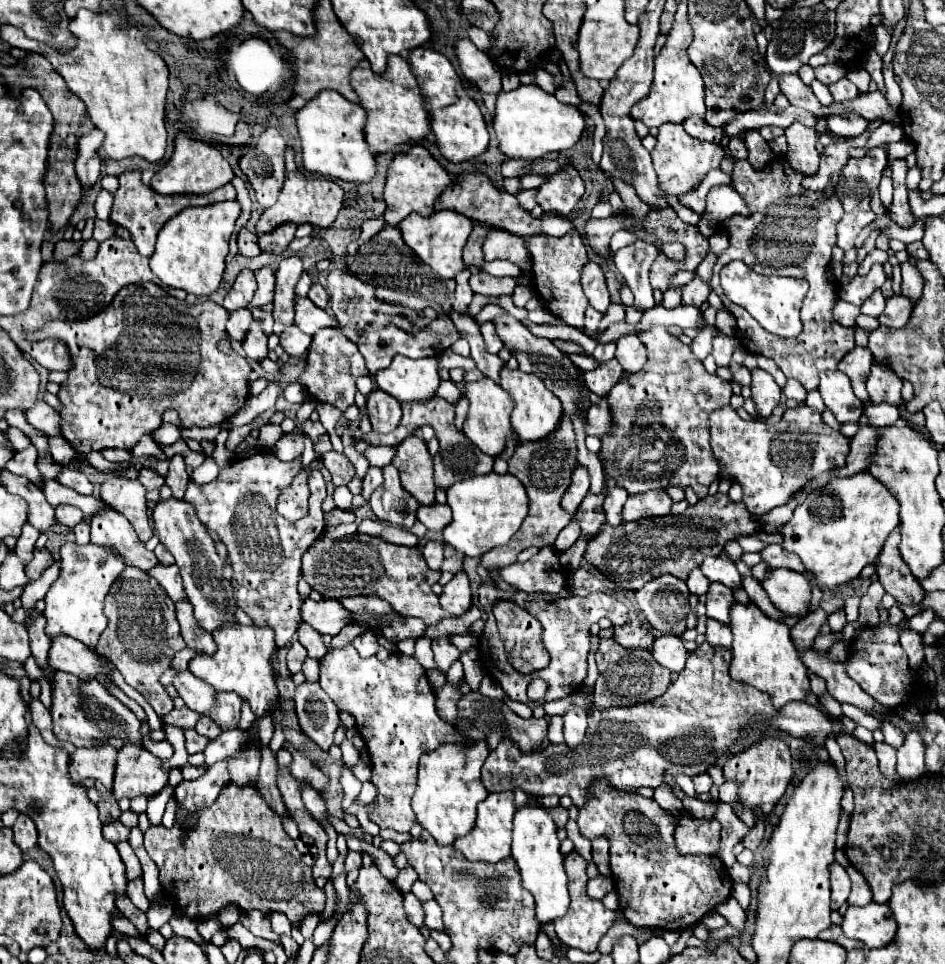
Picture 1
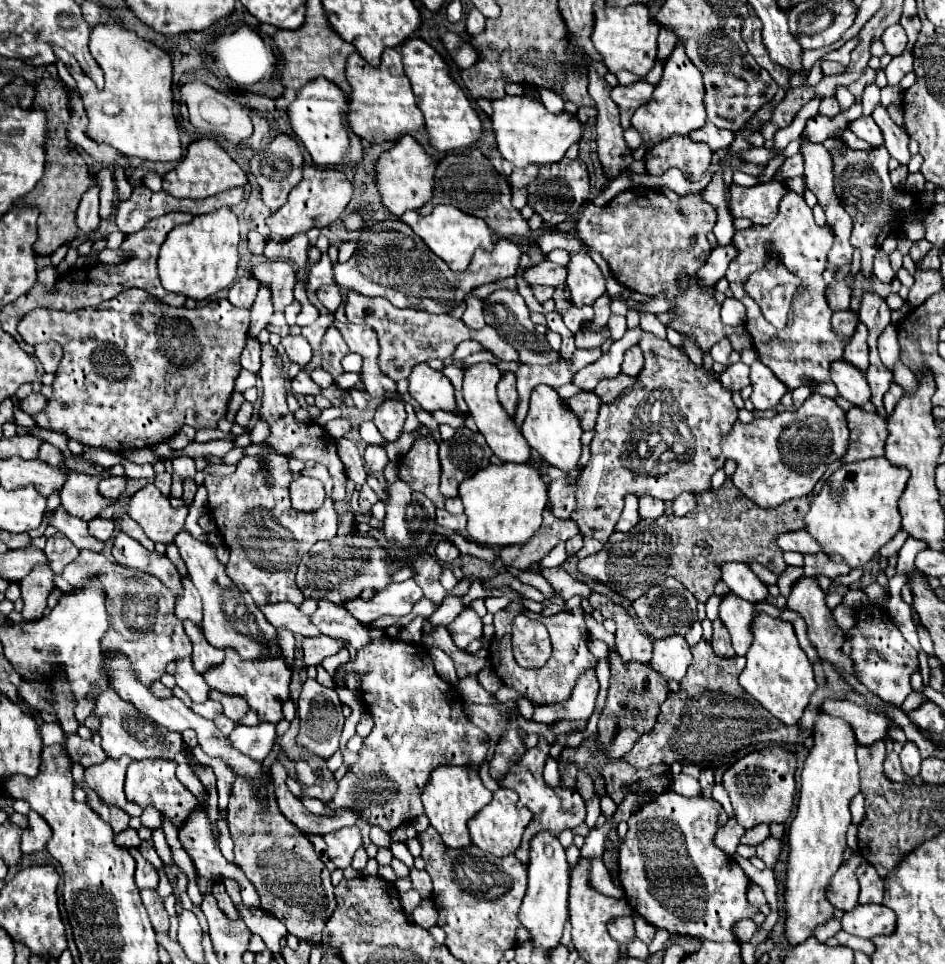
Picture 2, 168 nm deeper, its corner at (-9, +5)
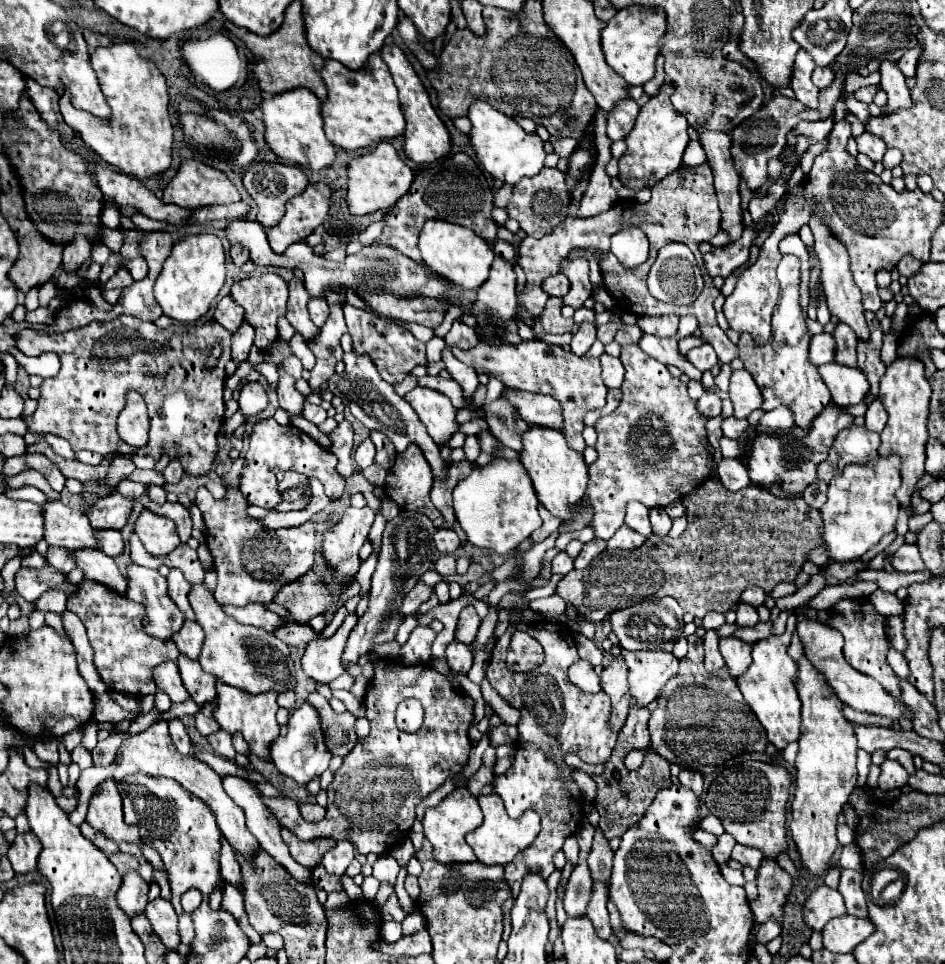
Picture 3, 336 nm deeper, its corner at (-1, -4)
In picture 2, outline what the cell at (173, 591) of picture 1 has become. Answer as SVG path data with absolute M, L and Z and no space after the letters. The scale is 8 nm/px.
M189 575L181 577L181 587L183 587L183 593L179 595L177 599L177 605L175 605L175 615L185 621L185 619L191 619L195 621L197 625L201 623L201 599L199 599L199 593L195 591Z

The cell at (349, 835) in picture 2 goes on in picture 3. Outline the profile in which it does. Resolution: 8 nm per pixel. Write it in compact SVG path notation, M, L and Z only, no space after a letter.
M337 844L323 856L323 866L327 872L343 876L353 858L355 858L355 848L351 848L351 844Z

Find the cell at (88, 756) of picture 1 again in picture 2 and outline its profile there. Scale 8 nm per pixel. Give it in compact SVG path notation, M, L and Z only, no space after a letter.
M109 757L99 765L91 765L85 769L85 783L87 787L95 789L105 803L117 805L133 817L133 815L141 815L141 807L137 803L127 801L123 793L125 771L129 763L131 763L129 757L119 757L119 759Z

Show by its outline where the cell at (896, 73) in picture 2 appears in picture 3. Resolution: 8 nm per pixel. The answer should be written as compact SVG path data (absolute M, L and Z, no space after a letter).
M917 44L917 46L909 48L909 50L903 54L903 58L897 62L897 64L899 64L899 70L901 70L907 78L909 78L909 76L915 76L915 68L917 68L919 56L921 56L921 46Z

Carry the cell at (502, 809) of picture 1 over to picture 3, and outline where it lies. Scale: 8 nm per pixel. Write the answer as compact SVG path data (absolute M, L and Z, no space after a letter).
M489 794L489 796L479 796L479 806L483 810L483 824L475 830L469 832L465 836L467 844L473 848L475 856L479 862L483 864L509 864L517 852L529 848L535 840L535 836L539 834L539 814L537 812L525 812L521 818L509 818L509 814L503 808L503 800L497 794Z

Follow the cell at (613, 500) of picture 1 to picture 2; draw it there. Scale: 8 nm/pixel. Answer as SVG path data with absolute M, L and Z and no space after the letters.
M627 495L625 497L625 507L621 513L621 519L617 521L615 531L631 531L637 523L639 523L639 513L637 513L637 497L635 495Z

